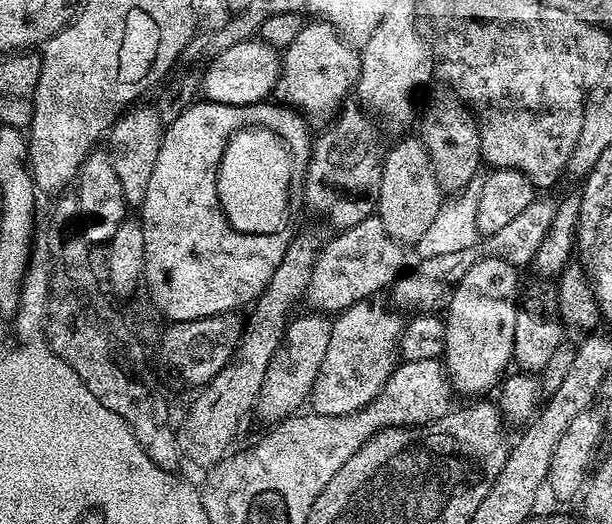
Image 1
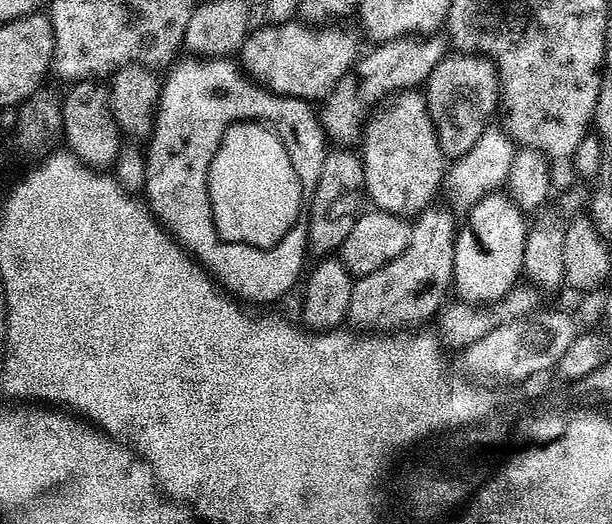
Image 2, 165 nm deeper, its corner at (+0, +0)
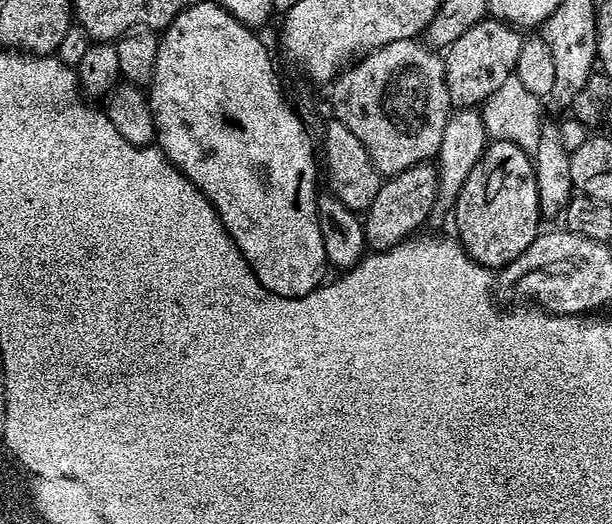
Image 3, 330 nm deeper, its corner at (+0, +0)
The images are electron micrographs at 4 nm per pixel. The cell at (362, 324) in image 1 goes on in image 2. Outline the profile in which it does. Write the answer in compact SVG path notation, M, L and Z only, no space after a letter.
M429 206L411 221L412 233L406 250L374 274L359 277L352 285L348 320L360 330L412 330L439 313L444 295L453 283L454 246L458 220L447 207Z

